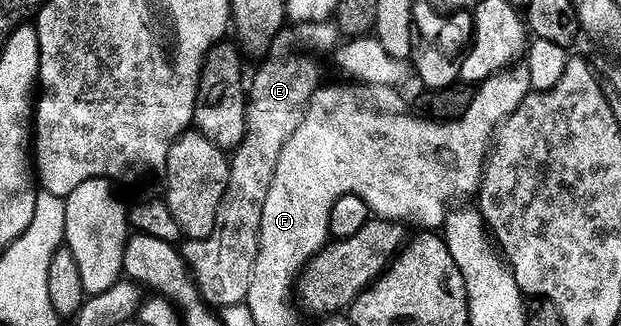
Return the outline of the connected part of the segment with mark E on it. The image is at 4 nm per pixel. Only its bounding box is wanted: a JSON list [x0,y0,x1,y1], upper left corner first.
[182,20,338,309]

